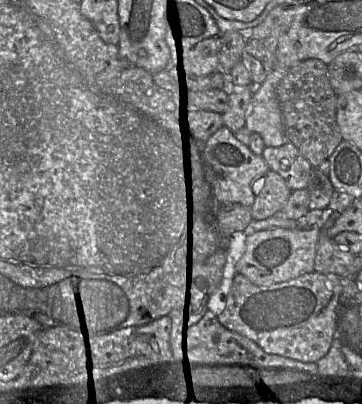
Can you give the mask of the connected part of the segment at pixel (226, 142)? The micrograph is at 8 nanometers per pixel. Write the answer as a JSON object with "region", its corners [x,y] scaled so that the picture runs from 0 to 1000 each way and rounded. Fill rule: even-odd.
{"region":[[[622,312],[588,332],[566,359],[572,391],[588,421],[586,465],[602,498],[613,507],[696,510],[729,460],[735,431],[746,423],[727,386],[704,381]]]}

